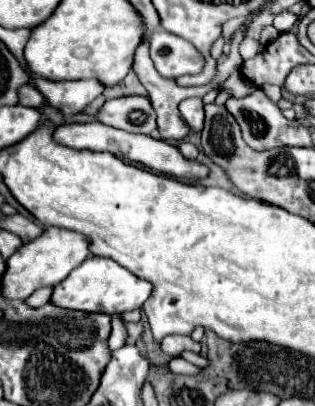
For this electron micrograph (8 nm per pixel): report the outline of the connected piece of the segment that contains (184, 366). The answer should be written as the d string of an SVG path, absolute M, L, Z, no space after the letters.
M173 357L173 359L169 359L167 367L169 367L173 373L183 373L183 375L199 373L199 367L195 367L195 365L187 363L187 361L185 361L185 359L181 359L181 357Z

